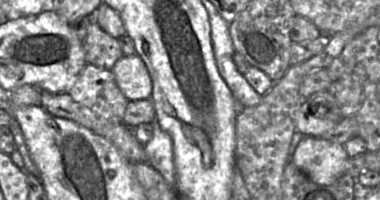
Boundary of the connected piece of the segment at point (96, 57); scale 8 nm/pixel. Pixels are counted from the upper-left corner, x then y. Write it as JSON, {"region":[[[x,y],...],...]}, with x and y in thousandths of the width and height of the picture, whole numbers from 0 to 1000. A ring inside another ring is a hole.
{"region":[[[245,90],[218,220],[229,320],[271,345],[292,350],[324,280],[313,200],[279,165]]]}

